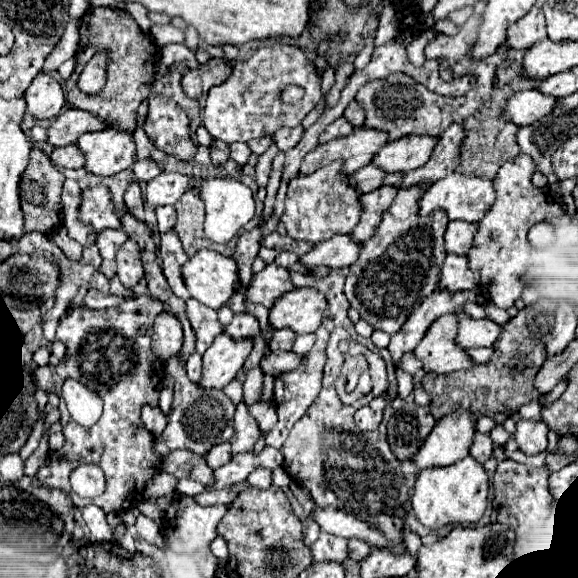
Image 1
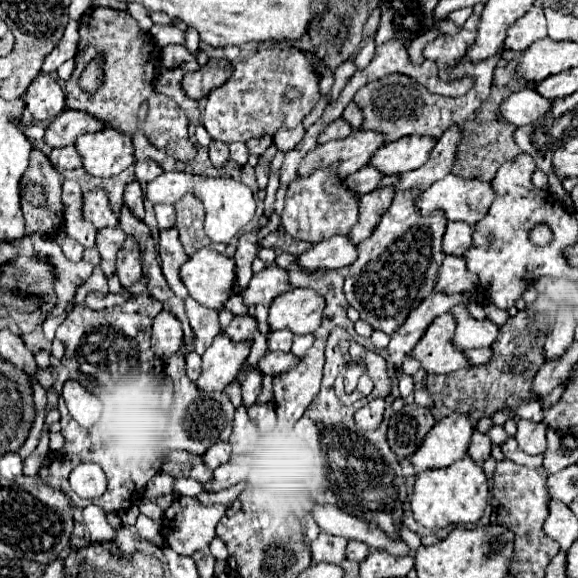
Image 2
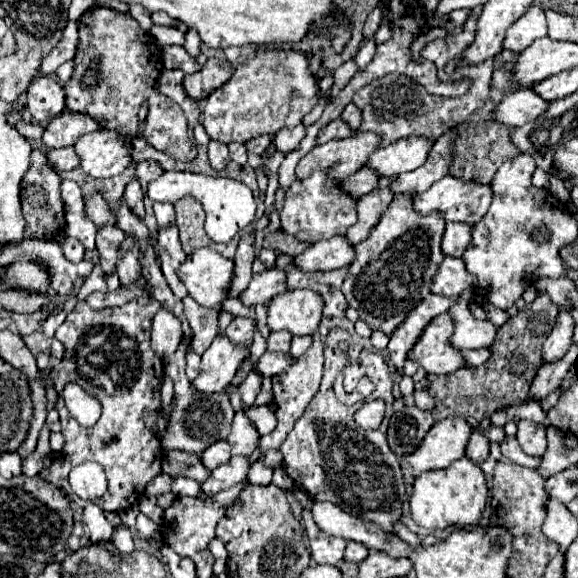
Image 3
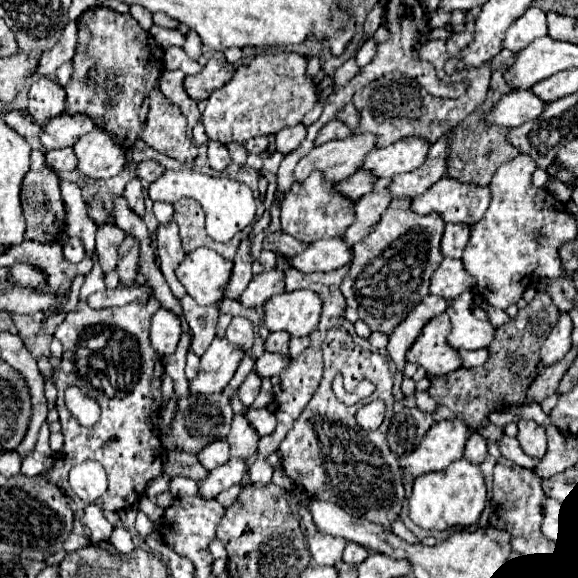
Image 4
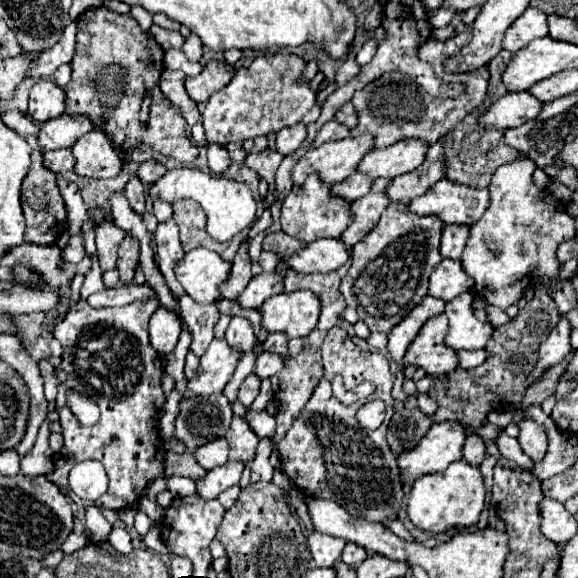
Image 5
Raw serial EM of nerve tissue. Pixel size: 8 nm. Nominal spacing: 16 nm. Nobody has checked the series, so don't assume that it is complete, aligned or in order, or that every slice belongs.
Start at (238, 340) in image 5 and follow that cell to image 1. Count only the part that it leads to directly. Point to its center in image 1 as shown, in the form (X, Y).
(242, 327)

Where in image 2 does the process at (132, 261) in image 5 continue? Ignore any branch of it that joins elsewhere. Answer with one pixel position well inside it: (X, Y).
(130, 271)

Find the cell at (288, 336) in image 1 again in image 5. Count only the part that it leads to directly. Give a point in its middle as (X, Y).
(278, 344)

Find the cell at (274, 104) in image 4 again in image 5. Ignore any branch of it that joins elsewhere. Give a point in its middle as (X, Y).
(263, 99)

